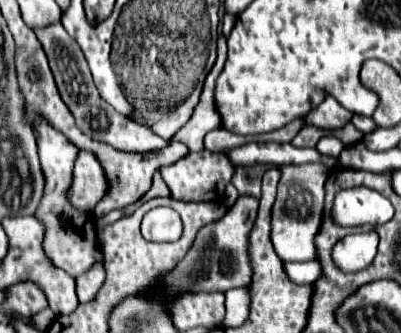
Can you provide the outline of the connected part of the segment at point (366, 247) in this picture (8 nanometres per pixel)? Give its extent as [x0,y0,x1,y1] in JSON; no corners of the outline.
[333,234,377,272]

